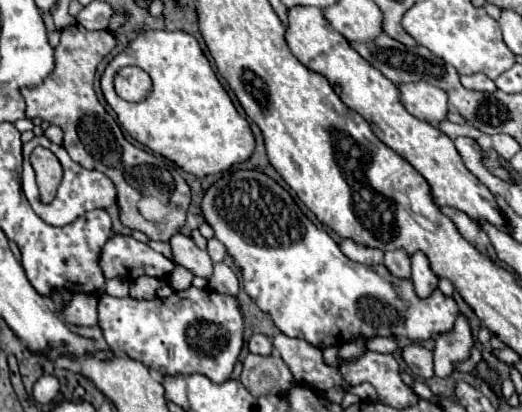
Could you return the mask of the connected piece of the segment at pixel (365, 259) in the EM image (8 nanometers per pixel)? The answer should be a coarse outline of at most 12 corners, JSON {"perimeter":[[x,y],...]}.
{"perimeter":[[340,239],[340,249],[348,259],[362,265],[378,265],[384,251]]}

